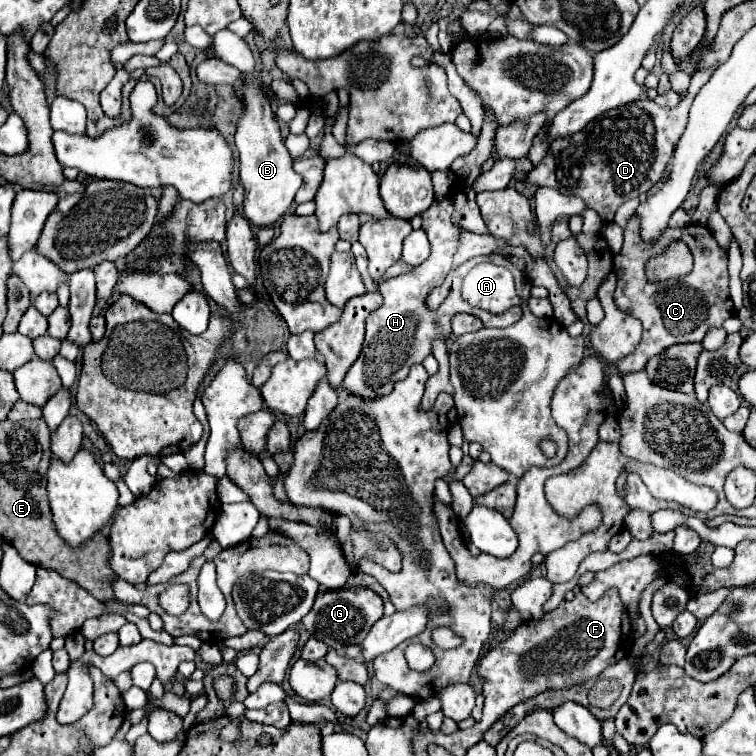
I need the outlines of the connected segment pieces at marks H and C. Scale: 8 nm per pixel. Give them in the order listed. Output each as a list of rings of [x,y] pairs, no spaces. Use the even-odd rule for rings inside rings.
[[[455,184],[445,198],[435,200],[431,204],[431,208],[421,214],[421,227],[425,230],[429,242],[433,244],[433,250],[431,250],[431,256],[427,258],[427,262],[423,262],[419,268],[413,268],[411,272],[407,272],[403,276],[395,276],[395,278],[379,282],[379,292],[383,296],[383,304],[375,312],[371,312],[371,316],[367,318],[367,336],[363,342],[361,356],[355,360],[355,364],[351,366],[351,370],[347,372],[347,376],[343,380],[343,386],[349,392],[359,394],[363,398],[375,398],[375,396],[389,394],[393,390],[395,382],[403,380],[407,376],[405,372],[409,372],[409,368],[413,364],[423,362],[425,356],[431,354],[431,342],[435,338],[445,338],[445,340],[449,338],[447,316],[443,318],[437,312],[429,310],[425,300],[433,288],[443,284],[447,272],[453,266],[451,262],[453,262],[453,254],[459,246],[459,236],[465,232],[451,220],[453,196],[455,196],[455,192],[459,192],[459,188],[463,188],[463,186]]]
[[[635,214],[629,218],[625,226],[625,244],[621,254],[615,256],[615,268],[621,266],[623,274],[619,276],[615,290],[615,304],[619,310],[635,316],[643,324],[643,340],[631,356],[625,356],[617,364],[619,374],[631,374],[645,368],[647,360],[655,354],[661,354],[673,344],[681,342],[701,342],[709,328],[721,326],[727,316],[733,312],[733,300],[729,296],[729,274],[727,274],[727,258],[713,238],[711,230],[699,224],[687,224],[681,228],[665,228],[663,236],[655,240],[655,244],[643,244],[639,236],[639,220]],[[671,240],[683,240],[693,254],[693,270],[691,274],[665,280],[659,284],[651,284],[645,278],[645,260],[663,252]]]

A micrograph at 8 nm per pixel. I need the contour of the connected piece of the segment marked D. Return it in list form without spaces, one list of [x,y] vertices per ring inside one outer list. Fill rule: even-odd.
[[[715,68],[697,70],[691,76],[689,92],[677,108],[659,108],[649,98],[637,100],[597,116],[581,132],[557,138],[541,164],[537,164],[525,180],[533,186],[557,188],[559,192],[579,196],[603,218],[603,222],[613,222],[613,216],[623,202],[649,192],[663,178],[667,160],[687,126],[691,102],[711,78],[713,70]]]

